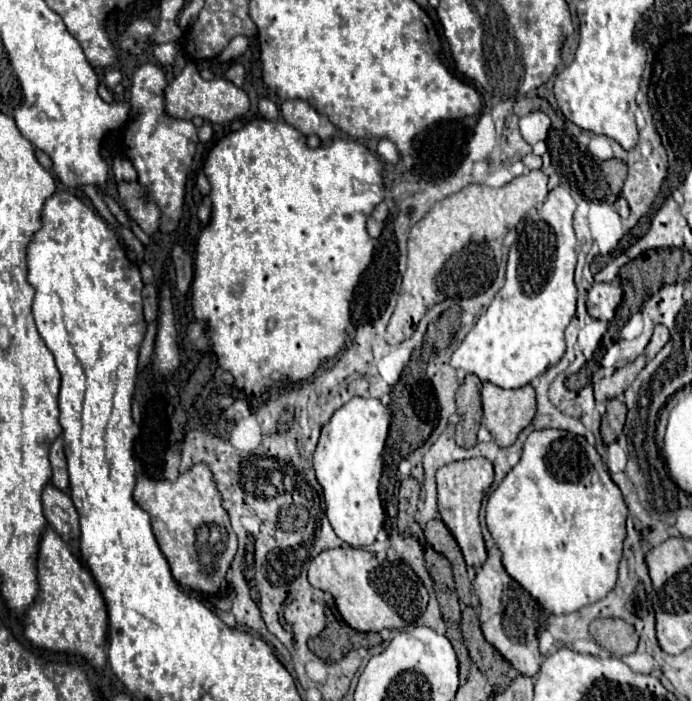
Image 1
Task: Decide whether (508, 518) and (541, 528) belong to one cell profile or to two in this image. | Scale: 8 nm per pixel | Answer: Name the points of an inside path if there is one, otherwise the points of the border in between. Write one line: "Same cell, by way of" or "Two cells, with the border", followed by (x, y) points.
Same cell, by way of (523, 524)

